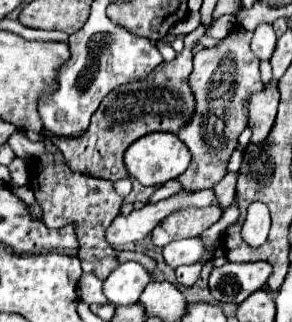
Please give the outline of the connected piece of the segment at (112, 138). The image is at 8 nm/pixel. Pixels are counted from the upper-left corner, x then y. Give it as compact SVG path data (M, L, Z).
M183 48L171 62L159 64L145 80L129 82L127 86L119 86L111 94L107 94L97 112L93 114L91 126L83 136L55 138L53 142L61 150L71 170L111 182L127 178L129 172L123 164L123 154L135 140L151 132L177 134L195 112L195 102L189 86L189 74L193 70L191 60L193 50Z

